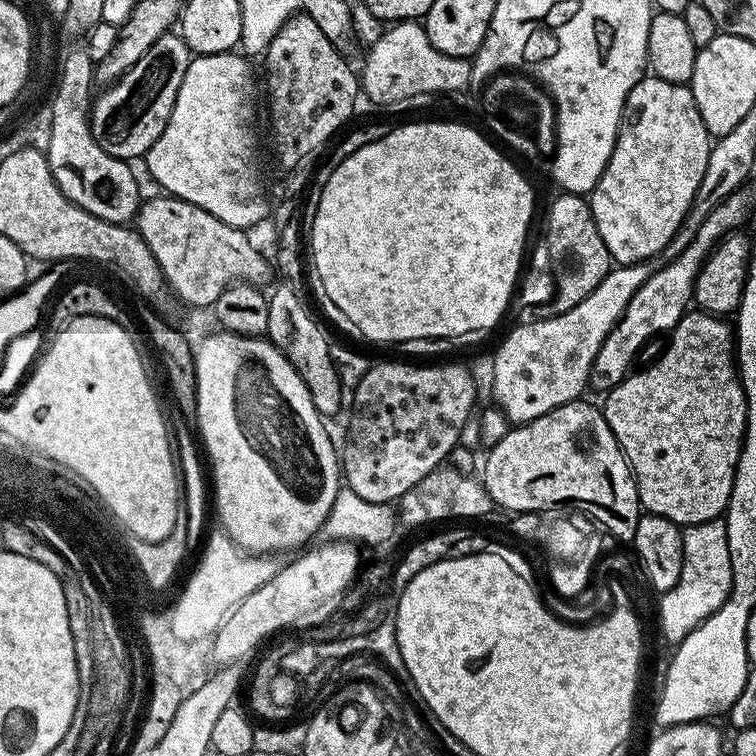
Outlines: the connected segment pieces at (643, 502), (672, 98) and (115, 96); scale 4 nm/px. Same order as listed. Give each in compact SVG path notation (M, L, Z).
M692 310L680 319L667 340L668 349L649 368L644 368L641 372L633 371L613 388L607 389L605 396L608 397L605 398L604 404L602 403L602 411L614 438L620 443L620 448L628 459L628 467L631 468L632 478L636 482L640 506L645 513L661 516L681 526L719 520L725 515L728 506L736 467L740 461L740 451L744 449L744 434L748 430L748 399L744 393L744 385L740 383L738 365L734 359L734 328L727 319L712 316L709 312Z
M648 74L645 75L644 79L636 83L634 90L630 90L630 94L624 103L624 112L620 115L616 145L606 162L606 170L600 175L600 181L597 182L590 193L592 217L598 226L598 234L602 234L602 242L606 242L608 255L617 265L640 264L643 260L659 257L660 251L667 246L670 238L674 238L674 234L678 234L678 230L690 210L690 202L694 202L694 194L698 194L698 186L702 182L702 174L706 174L706 162L710 158L712 145L713 141L710 139L706 126L702 122L702 114L698 114L698 106L694 102L694 94L688 84L666 82L662 78Z
M169 30L142 54L142 58L138 58L138 62L134 62L130 70L126 70L126 74L107 85L101 91L104 93L93 99L90 109L92 133L98 146L114 158L127 162L143 158L150 146L158 142L162 130L166 130L166 122L170 122L182 78L186 78L193 55L183 36Z

